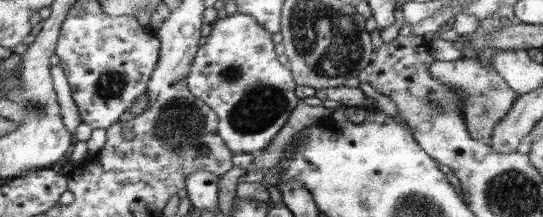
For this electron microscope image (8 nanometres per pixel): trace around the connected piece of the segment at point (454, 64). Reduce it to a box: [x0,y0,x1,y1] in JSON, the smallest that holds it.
[429,58,517,145]

